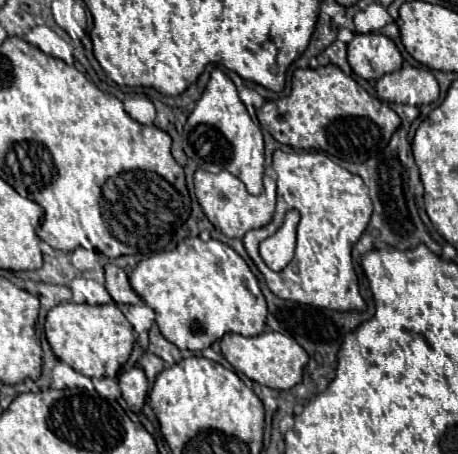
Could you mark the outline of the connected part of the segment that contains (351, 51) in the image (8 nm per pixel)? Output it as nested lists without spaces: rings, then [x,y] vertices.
[[[382,33],[354,35],[348,43],[348,63],[362,79],[380,79],[402,67],[402,55],[392,39]]]

